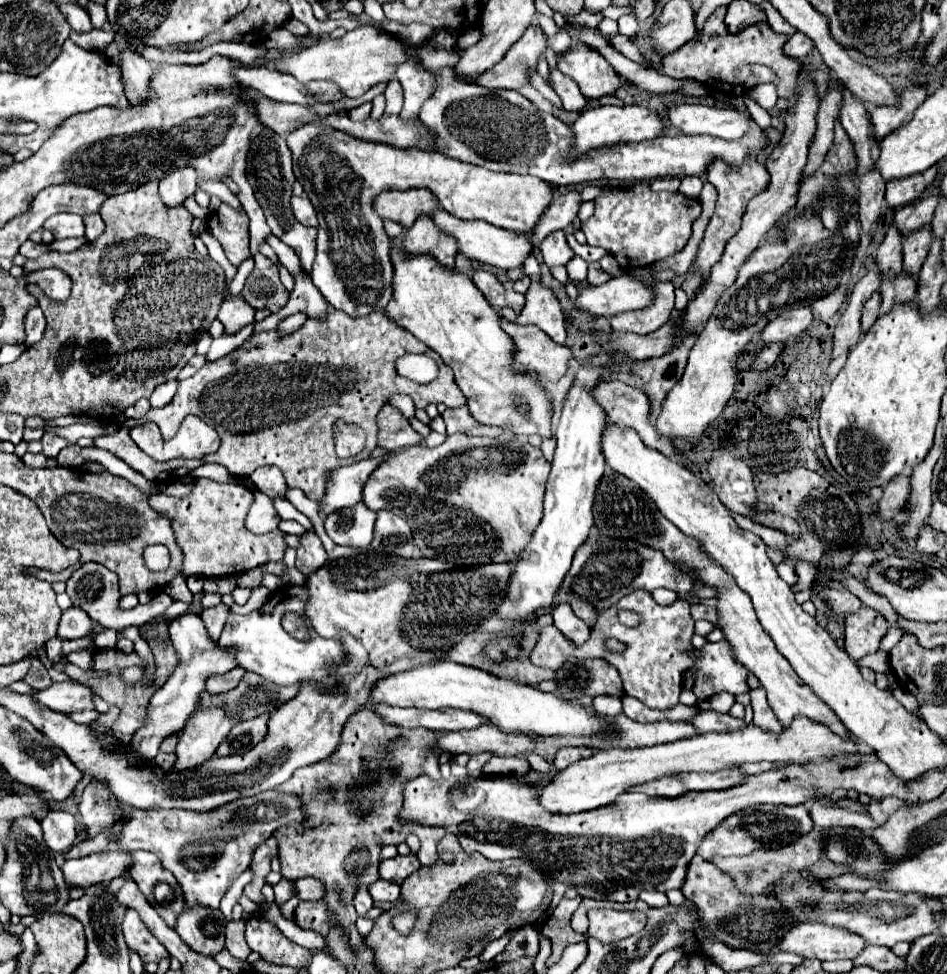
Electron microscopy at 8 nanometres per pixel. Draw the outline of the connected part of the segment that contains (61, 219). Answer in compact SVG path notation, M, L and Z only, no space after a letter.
M57 213L57 215L49 217L43 227L49 229L55 239L69 239L69 237L83 237L85 235L83 219L73 213Z

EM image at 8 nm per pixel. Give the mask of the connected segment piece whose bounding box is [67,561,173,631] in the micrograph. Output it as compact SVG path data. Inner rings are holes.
M91 561L91 563L83 563L79 569L73 571L73 575L71 575L69 581L67 581L67 595L71 597L73 605L75 605L75 607L81 607L93 621L101 623L101 625L107 627L107 629L117 629L117 631L121 631L121 629L125 629L125 627L129 627L129 625L141 627L141 625L145 625L145 623L151 623L151 621L155 621L155 619L159 619L159 617L165 613L165 609L173 603L173 599L171 599L165 591L161 591L161 593L153 595L151 601L145 603L145 605L137 605L137 607L131 609L131 611L119 609L119 599L121 599L121 595L119 595L117 587L115 587L115 573L111 573L105 565L93 563L93 561Z

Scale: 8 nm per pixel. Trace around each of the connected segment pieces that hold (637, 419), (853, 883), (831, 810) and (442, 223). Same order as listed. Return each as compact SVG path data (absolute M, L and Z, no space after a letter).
M605 379L605 381L599 381L599 383L595 385L593 397L595 397L595 401L601 403L601 407L603 407L605 413L607 413L607 417L609 417L615 425L635 429L635 431L639 433L639 437L645 441L645 445L649 445L649 447L661 451L663 455L671 455L671 457L675 457L675 459L681 461L681 463L687 463L687 461L681 457L681 453L679 453L673 445L669 445L669 441L665 441L665 437L657 437L655 427L649 425L649 399L647 399L647 395L645 395L641 389L635 389L635 387L631 387L631 385L623 383L623 381Z
M847 873L841 877L835 877L831 881L823 881L827 889L857 889L857 891L867 891L873 887L873 881L865 881L863 877L857 877L855 873Z
M813 803L809 807L809 815L817 829L825 829L825 827L857 827L861 831L877 829L877 823L869 815L853 813L853 811L839 809L839 807Z
M437 207L435 213L431 215L435 227L445 233L445 235L451 235L455 241L457 241L457 249L461 255L465 255L467 259L471 261L477 261L481 265L491 265L491 267L499 267L499 269L513 269L513 267L521 267L525 257L531 253L533 245L531 241L525 237L525 235L519 235L519 233L513 233L513 231L507 231L507 229L501 229L501 227L495 227L495 225L489 225L487 221L461 221L453 215L449 215L445 209Z

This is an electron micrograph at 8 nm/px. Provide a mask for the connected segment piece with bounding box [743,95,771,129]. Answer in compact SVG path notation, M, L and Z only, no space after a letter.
M743 95L743 101L745 101L745 105L747 105L747 109L749 109L751 117L757 121L757 125L759 125L761 129L767 129L767 127L771 125L771 117L769 117L769 113L767 113L765 109L761 109L757 103L749 101L749 97L747 97L747 95Z

